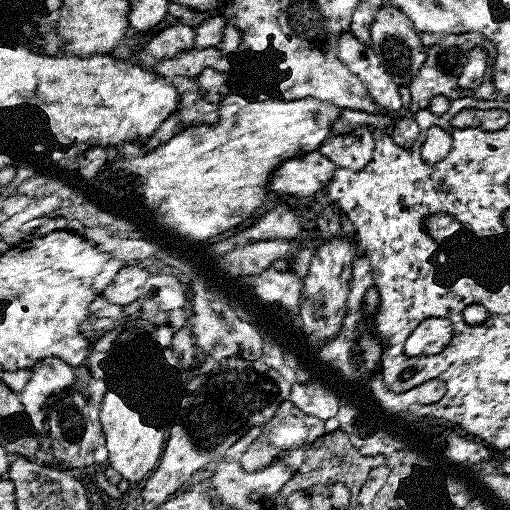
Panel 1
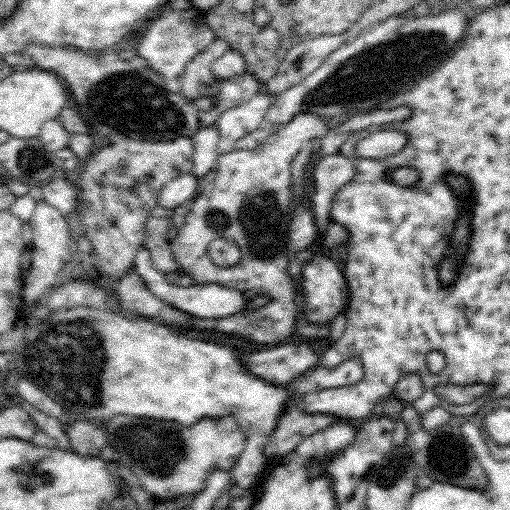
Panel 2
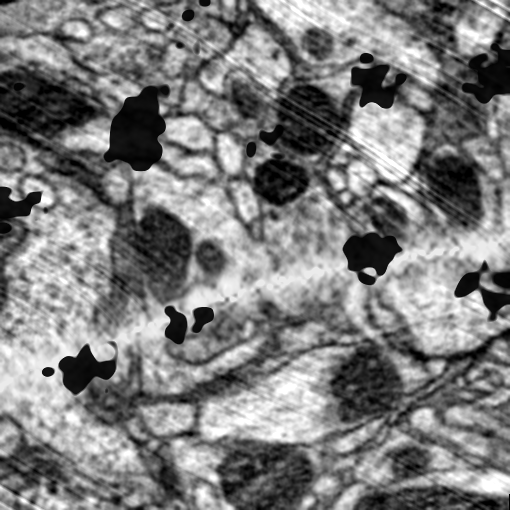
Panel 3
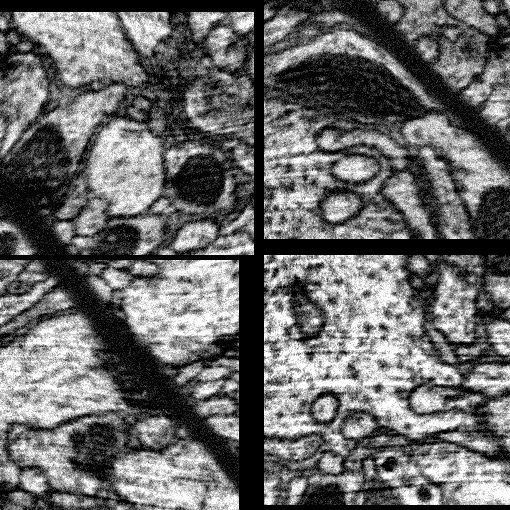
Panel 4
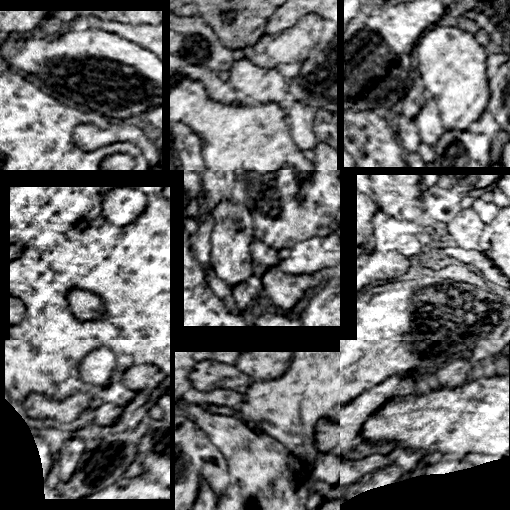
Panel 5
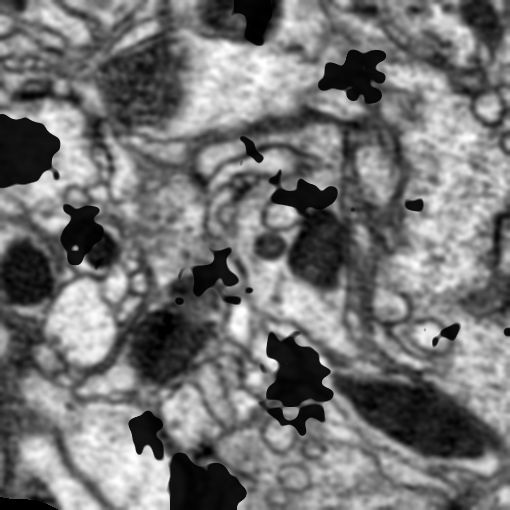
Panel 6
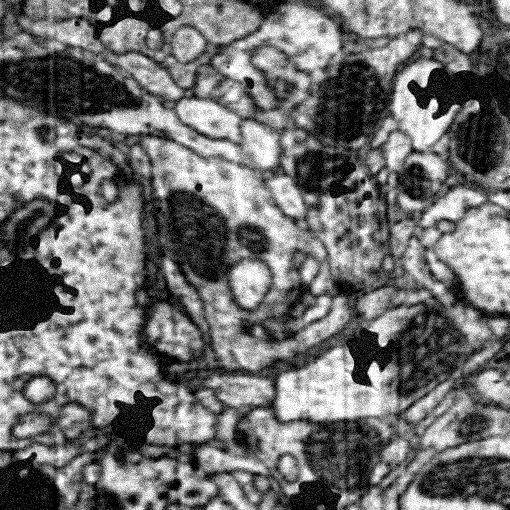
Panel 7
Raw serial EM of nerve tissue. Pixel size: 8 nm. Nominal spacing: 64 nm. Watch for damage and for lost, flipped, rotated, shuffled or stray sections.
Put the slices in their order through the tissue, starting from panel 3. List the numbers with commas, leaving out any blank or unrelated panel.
3, 7, 6, 2, 4, 5, 1

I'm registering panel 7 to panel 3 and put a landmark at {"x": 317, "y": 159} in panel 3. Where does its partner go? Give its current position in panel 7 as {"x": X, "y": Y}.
{"x": 360, "y": 142}

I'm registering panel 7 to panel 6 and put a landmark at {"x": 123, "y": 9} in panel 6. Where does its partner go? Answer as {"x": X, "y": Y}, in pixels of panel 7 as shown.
{"x": 448, "y": 420}

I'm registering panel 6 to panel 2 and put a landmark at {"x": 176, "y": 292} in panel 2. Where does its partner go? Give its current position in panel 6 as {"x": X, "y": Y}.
{"x": 246, "y": 168}

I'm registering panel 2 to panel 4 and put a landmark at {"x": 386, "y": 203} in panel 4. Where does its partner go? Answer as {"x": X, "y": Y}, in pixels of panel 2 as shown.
{"x": 350, "y": 182}

